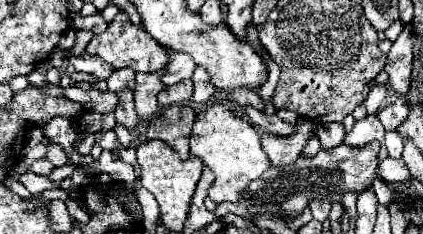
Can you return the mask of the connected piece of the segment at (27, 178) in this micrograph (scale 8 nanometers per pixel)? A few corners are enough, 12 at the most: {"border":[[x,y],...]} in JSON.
{"border":[[30,169],[18,177],[32,195],[54,189],[48,177],[38,177]]}

